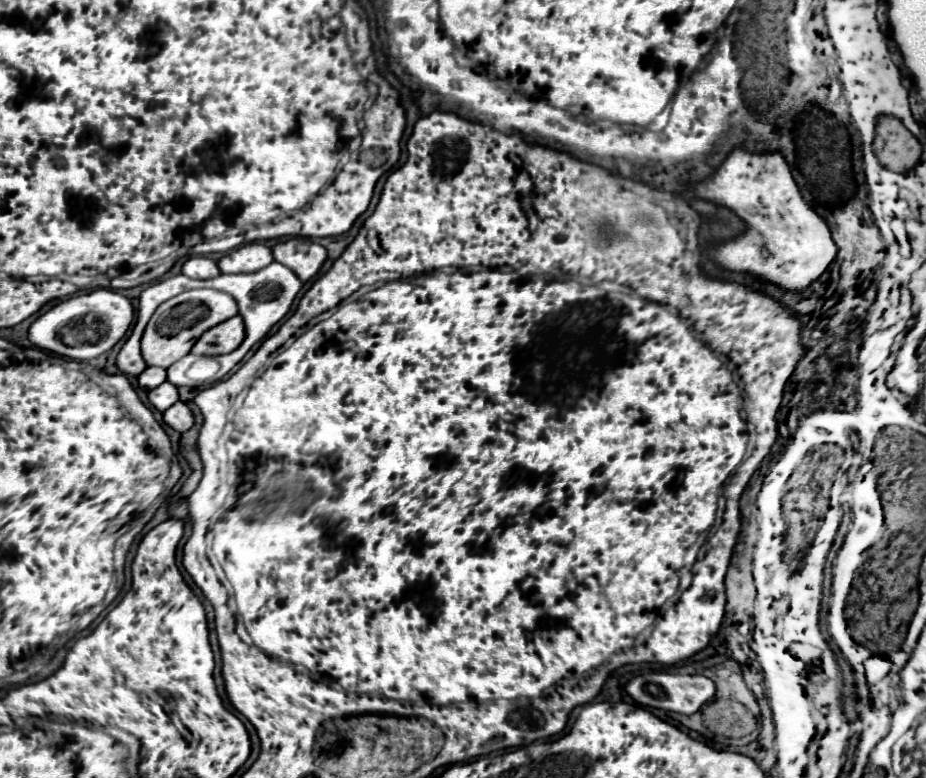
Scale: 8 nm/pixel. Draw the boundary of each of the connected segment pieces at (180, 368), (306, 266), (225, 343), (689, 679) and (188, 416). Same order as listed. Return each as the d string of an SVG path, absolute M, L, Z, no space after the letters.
M186 355L186 357L182 357L182 361L176 361L176 363L166 371L166 373L168 373L168 381L170 381L172 385L176 385L176 387L180 387L180 385L196 385L192 379L186 377L186 369L188 369L194 361L196 361L194 355Z
M290 237L272 247L274 259L292 269L300 281L312 279L326 261L326 249L312 239Z
M240 315L224 321L222 325L214 325L210 333L204 333L190 353L194 355L226 355L232 353L244 341L244 321Z
M646 673L634 677L626 685L628 695L644 705L644 707L654 707L654 709L664 709L664 711L674 711L674 713L684 713L692 715L696 713L704 703L714 699L714 681L710 681L704 675L672 675L672 673Z
M176 401L172 407L164 411L164 421L178 433L184 433L194 425L194 417L182 401Z

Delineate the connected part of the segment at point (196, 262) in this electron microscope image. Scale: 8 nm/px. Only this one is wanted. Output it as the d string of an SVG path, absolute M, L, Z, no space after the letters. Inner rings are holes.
M190 257L184 265L182 265L182 273L190 279L212 279L220 275L220 269L216 265L216 261L212 261L210 257Z

